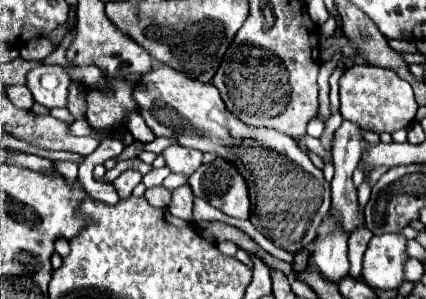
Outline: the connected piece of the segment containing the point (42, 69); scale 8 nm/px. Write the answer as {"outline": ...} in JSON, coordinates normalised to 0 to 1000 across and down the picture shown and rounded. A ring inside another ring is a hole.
{"outline":[[[92,217],[63,251],[63,291],[82,338],[110,365],[157,358],[167,258],[148,217]]]}

